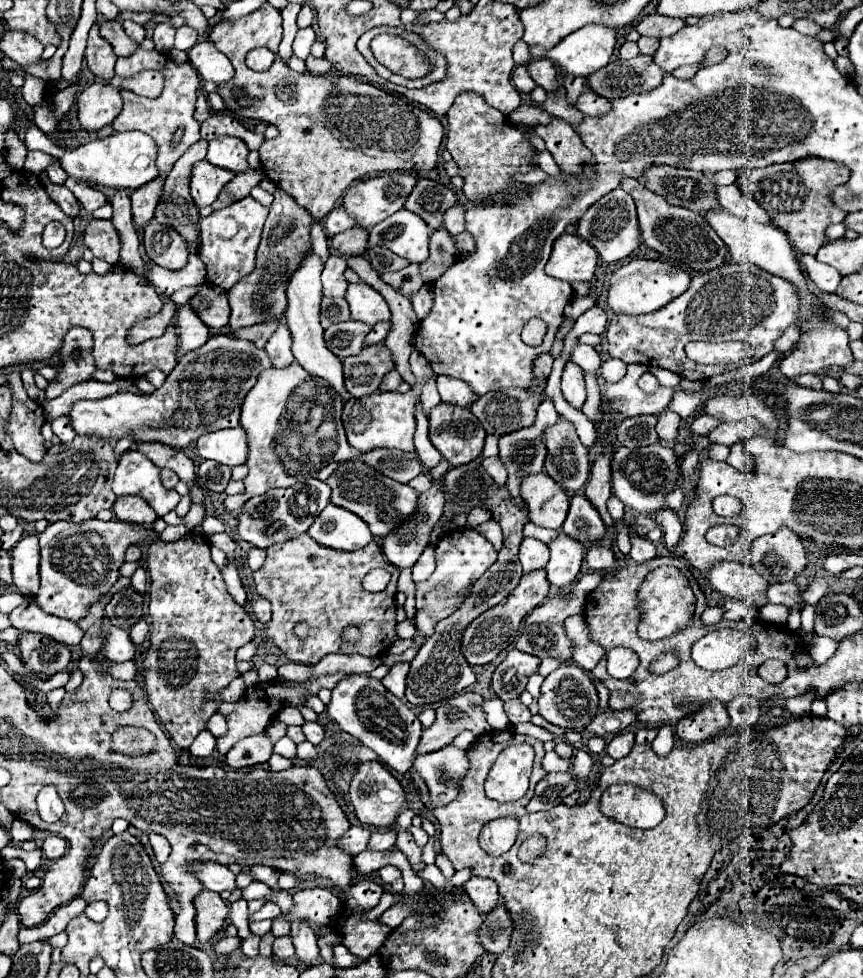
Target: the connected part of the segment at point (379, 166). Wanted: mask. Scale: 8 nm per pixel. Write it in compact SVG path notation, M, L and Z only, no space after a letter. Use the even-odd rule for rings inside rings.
M264 3L254 13L236 21L222 21L210 31L216 49L222 51L236 69L232 81L218 85L218 93L226 101L226 107L238 115L280 129L276 139L264 141L258 149L260 163L270 181L292 195L316 219L322 219L356 179L390 171L432 171L436 167L444 127L426 109L404 103L354 77L336 73L326 77L294 73L278 57L264 73L248 69L248 51L268 47L276 53L282 38L282 15L270 3ZM238 89L250 99L248 107L238 103L234 95Z

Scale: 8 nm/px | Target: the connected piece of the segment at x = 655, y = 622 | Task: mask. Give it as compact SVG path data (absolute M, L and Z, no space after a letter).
M658 567L647 575L638 590L638 601L642 611L638 635L648 641L658 641L686 629L692 623L696 609L696 597L688 585L688 579L676 567Z

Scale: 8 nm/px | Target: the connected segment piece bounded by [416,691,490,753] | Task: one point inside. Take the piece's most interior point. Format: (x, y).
(464, 711)

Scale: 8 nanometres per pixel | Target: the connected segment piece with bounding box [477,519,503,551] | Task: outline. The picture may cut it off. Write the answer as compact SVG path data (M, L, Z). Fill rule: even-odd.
M490 519L486 523L483 523L477 527L477 531L482 533L486 539L488 539L494 546L496 551L500 551L503 546L502 529L499 524Z

